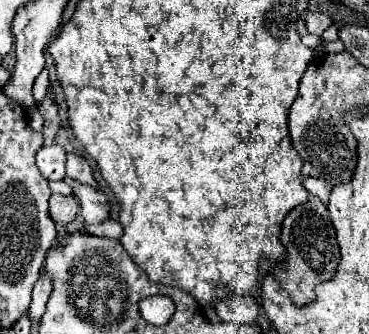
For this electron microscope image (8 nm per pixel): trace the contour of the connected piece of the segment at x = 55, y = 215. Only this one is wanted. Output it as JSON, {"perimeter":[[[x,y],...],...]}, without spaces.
{"perimeter":[[[52,194],[50,198],[50,218],[54,220],[54,224],[58,228],[64,228],[70,222],[74,222],[76,214],[78,214],[78,200],[74,196],[64,198],[60,194]]]}

